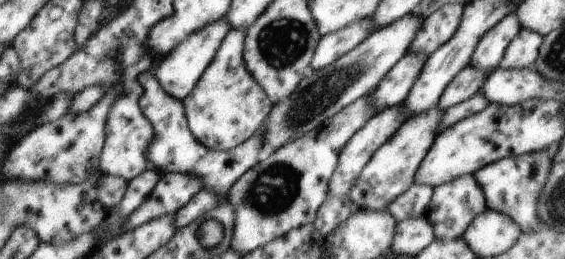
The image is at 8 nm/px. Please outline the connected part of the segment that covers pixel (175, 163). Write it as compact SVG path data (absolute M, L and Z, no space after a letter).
M153 70L144 72L138 77L138 81L145 92L140 100L140 109L154 130L154 137L148 148L148 161L151 167L162 174L183 173L198 176L205 190L220 196L221 203L226 201L231 189L238 184L243 175L260 163L259 153L265 142L262 135L264 131L259 130L252 139L229 152L210 149L197 141L191 132L187 117L185 117L186 106L183 101L175 100L175 97L163 90Z

